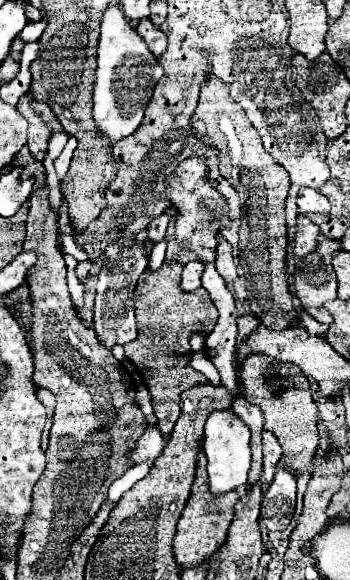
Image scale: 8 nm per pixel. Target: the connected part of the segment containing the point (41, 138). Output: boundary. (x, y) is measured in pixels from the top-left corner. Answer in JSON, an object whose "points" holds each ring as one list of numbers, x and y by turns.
{"points":[[25,94,19,104,17,104,17,110,27,118,29,122,29,148,31,148,31,154,37,158,37,160,43,160,45,158,45,152,47,152,47,140,49,140,49,128,45,126,45,122,29,108,29,100,33,100,31,94]]}

